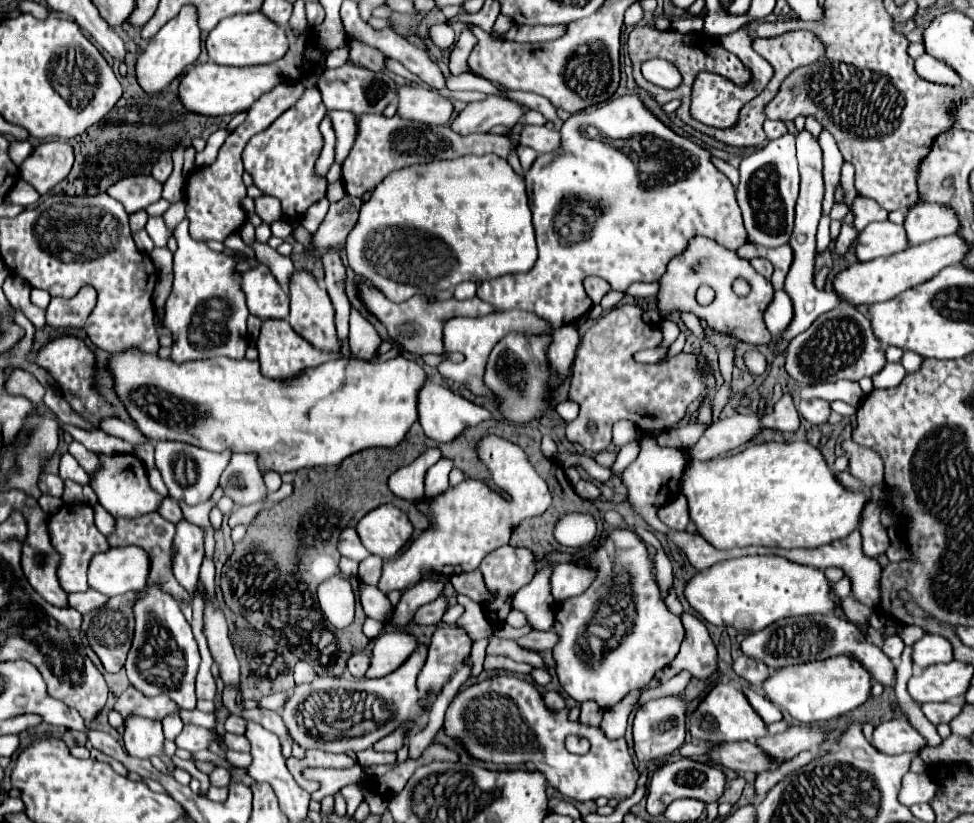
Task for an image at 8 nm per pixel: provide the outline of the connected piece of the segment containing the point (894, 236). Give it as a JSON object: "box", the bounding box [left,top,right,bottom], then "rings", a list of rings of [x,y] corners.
{"box":[856,221,906,261],"rings":[[[892,221],[870,223],[858,233],[856,259],[872,261],[876,257],[898,253],[902,249],[906,249],[906,233],[902,225],[894,225]]]}

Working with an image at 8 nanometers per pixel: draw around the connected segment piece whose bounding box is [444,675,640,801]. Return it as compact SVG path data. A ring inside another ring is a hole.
M498 675L458 693L446 711L444 725L448 735L460 739L468 753L480 761L506 767L532 761L546 775L548 783L570 799L590 801L606 797L624 801L632 797L640 773L628 753L626 741L608 741L600 729L570 723L566 715L568 709L560 713L548 711L542 695L530 681L520 681L514 675ZM568 735L586 737L590 751L586 755L568 753L564 745Z

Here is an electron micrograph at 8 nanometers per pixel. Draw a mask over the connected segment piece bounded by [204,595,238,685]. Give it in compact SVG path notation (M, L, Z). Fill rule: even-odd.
M206 595L206 599L208 599L208 607L206 607L206 611L204 611L204 633L206 633L208 645L210 645L212 657L214 657L214 661L220 665L222 681L224 681L224 683L234 683L234 685L238 685L238 659L236 659L236 655L234 655L232 643L230 643L230 637L228 637L228 625L226 625L224 613L222 613L220 609L214 609L214 607L212 607L208 595Z

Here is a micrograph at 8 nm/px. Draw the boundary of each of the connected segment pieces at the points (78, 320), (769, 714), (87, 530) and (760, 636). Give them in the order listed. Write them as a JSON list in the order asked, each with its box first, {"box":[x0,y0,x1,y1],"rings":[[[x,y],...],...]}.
[{"box":[46,287,96,329],"rings":[[[82,287],[76,297],[60,299],[52,297],[46,309],[46,321],[50,327],[76,327],[80,329],[96,305],[94,287]]]},{"box":[742,687,784,725],"rings":[[[742,687],[742,693],[746,695],[746,699],[748,699],[748,703],[754,707],[754,711],[764,719],[766,725],[784,719],[782,713],[780,713],[780,709],[778,709],[776,705],[772,705],[768,699],[764,699],[760,693],[752,691],[750,687]]]},{"box":[48,503,110,593],"rings":[[[66,503],[66,507],[62,507],[56,515],[52,515],[48,519],[48,535],[50,535],[50,543],[54,545],[56,553],[62,557],[62,561],[58,565],[58,581],[62,585],[62,589],[66,589],[66,593],[86,591],[88,589],[86,567],[88,567],[90,559],[96,553],[110,549],[106,537],[94,525],[92,507],[86,503]]]},{"box":[742,615,896,687],"rings":[[[806,615],[806,617],[796,617],[796,619],[790,617],[790,619],[776,621],[768,625],[766,629],[748,635],[742,641],[742,653],[752,659],[762,661],[770,669],[778,669],[778,667],[786,667],[794,663],[822,661],[834,655],[848,655],[860,661],[862,667],[870,671],[870,677],[884,687],[892,687],[894,677],[896,677],[896,669],[892,661],[882,653],[882,649],[866,641],[856,625],[836,615]]]}]

